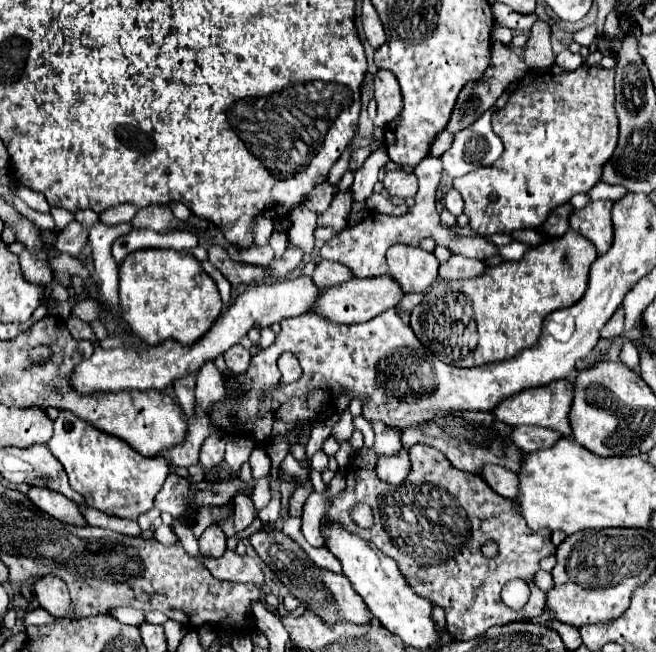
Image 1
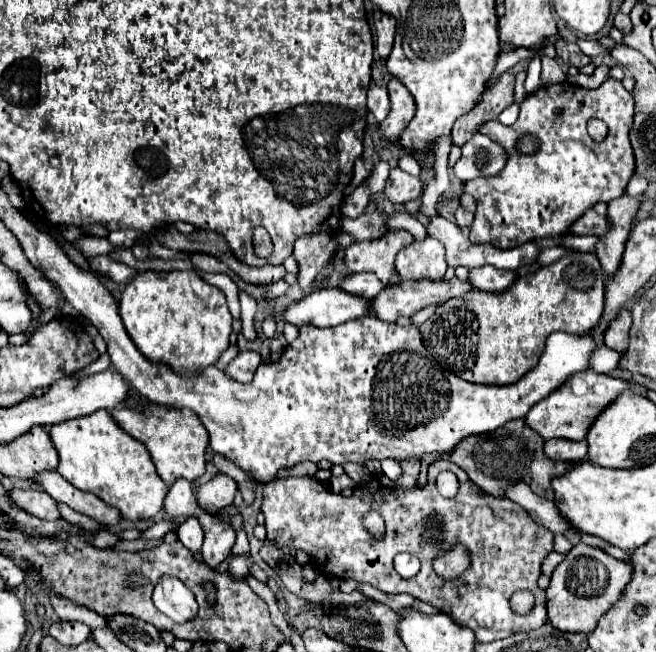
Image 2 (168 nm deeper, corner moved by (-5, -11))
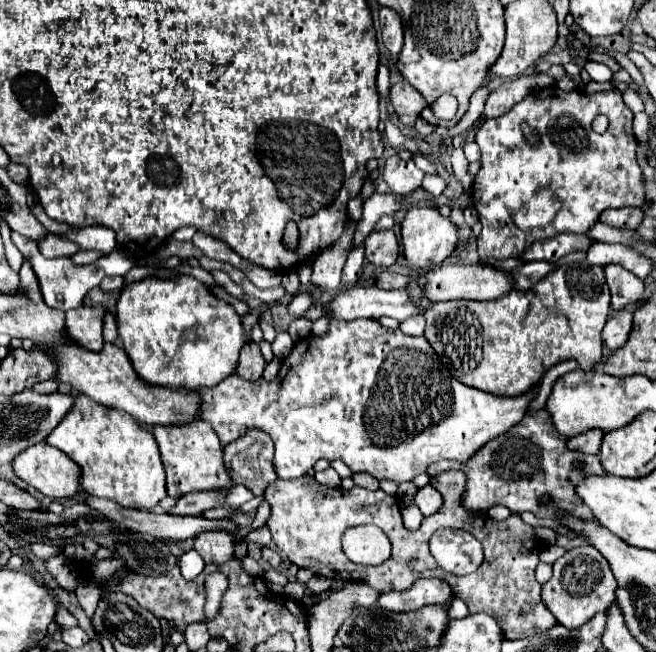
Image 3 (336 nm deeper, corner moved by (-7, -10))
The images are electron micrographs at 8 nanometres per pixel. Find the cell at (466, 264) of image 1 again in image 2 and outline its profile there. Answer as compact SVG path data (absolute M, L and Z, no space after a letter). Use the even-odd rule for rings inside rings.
M492 265L476 267L470 271L470 283L480 291L506 291L510 285L516 283L516 271L504 271L496 269Z

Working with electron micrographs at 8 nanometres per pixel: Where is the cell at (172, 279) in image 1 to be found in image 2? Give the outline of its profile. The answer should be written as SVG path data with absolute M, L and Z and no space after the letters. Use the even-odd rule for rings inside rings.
M146 271L136 275L126 285L118 311L140 353L152 363L168 365L178 375L196 377L230 347L232 315L226 297L196 271Z

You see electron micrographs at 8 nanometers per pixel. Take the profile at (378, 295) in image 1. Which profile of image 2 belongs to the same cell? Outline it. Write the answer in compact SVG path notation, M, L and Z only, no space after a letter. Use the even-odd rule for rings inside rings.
M458 277L446 279L418 279L400 281L398 285L388 285L380 295L376 295L376 317L384 321L396 321L398 317L412 317L416 311L428 305L440 305L452 297L470 293L474 287L470 281L460 281Z

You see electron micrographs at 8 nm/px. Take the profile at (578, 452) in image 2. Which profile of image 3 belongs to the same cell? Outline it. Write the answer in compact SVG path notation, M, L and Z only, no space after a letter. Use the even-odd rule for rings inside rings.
M590 430L588 434L578 434L568 440L570 450L578 450L582 454L598 454L600 442L602 442L604 432L602 430Z

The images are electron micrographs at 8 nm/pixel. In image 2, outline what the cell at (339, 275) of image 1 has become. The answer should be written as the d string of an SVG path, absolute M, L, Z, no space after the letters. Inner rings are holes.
M354 273L354 275L346 277L346 279L340 283L340 289L352 291L352 293L356 293L356 295L368 295L368 297L378 295L384 287L386 287L386 283L382 283L382 281L380 281L376 275L372 275L372 273Z

